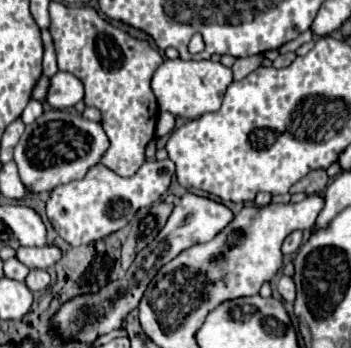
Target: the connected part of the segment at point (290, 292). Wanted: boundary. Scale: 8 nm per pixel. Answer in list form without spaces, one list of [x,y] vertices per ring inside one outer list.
[[[286,275],[280,277],[280,281],[278,281],[278,293],[280,293],[286,301],[294,301],[294,297],[296,297],[296,287],[294,287],[292,277],[286,277]]]

